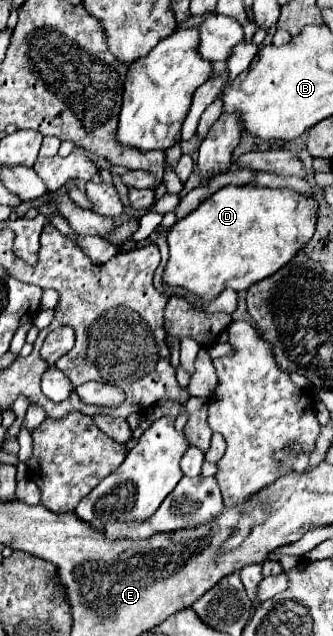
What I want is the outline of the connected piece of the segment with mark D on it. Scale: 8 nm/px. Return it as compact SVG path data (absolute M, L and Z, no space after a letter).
M227 185L215 195L205 199L193 213L177 221L167 235L169 261L163 271L163 281L169 285L181 285L203 301L213 299L225 287L235 291L249 289L253 283L277 273L285 267L297 251L313 237L317 223L317 203L311 195L301 195L293 189L271 189L259 185Z

